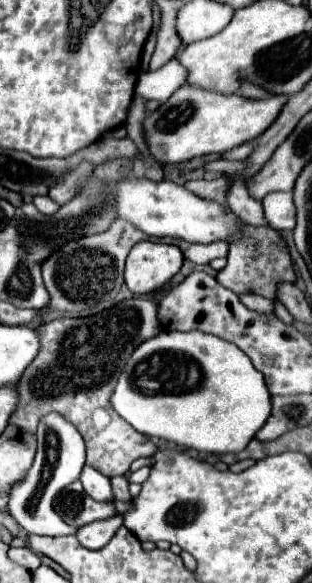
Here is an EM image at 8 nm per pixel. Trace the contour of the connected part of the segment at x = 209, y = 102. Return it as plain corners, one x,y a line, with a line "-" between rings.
183,86
145,118
145,138
153,158
163,164
181,164
213,152
223,154
261,136
275,122
285,102
287,96
279,94
251,100
241,94
219,94
199,86

